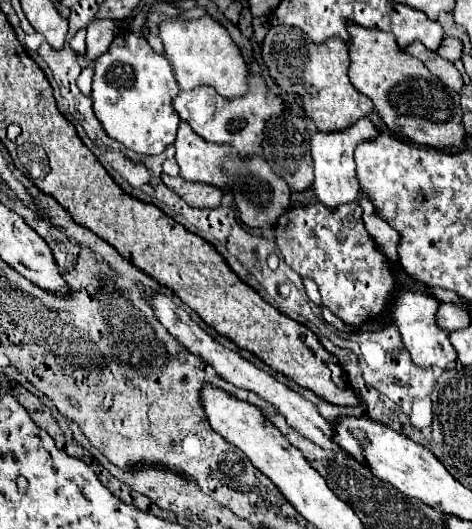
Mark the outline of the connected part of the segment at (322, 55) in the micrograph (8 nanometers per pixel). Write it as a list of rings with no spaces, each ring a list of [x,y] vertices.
[[[272,26],[260,46],[260,54],[270,78],[282,92],[298,96],[306,118],[310,118],[320,132],[344,130],[374,110],[374,104],[350,84],[348,46],[340,38],[328,38],[320,46],[306,46],[300,28]]]

